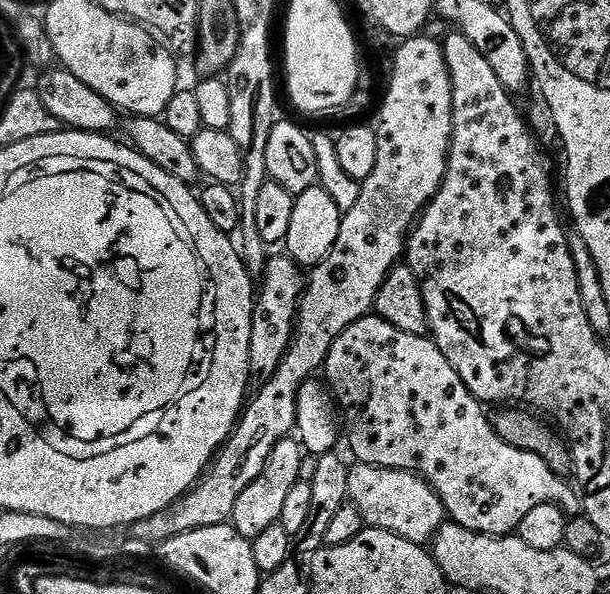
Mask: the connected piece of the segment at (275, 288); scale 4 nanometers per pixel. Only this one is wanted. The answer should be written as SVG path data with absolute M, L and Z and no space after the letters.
M272 255L268 259L267 269L263 272L261 283L263 283L263 288L261 284L257 292L255 313L251 323L249 362L251 363L251 376L259 379L259 382L266 382L270 380L277 366L283 361L287 345L291 342L291 334L295 331L299 297L303 295L305 287L305 276L300 265L296 264L290 256Z

